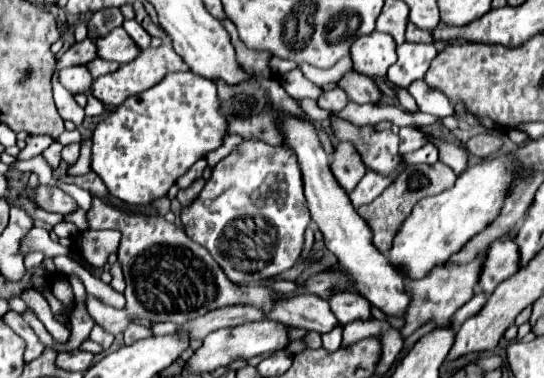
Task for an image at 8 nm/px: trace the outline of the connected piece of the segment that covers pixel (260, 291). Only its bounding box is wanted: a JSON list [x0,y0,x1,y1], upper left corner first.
[87,198,339,334]

